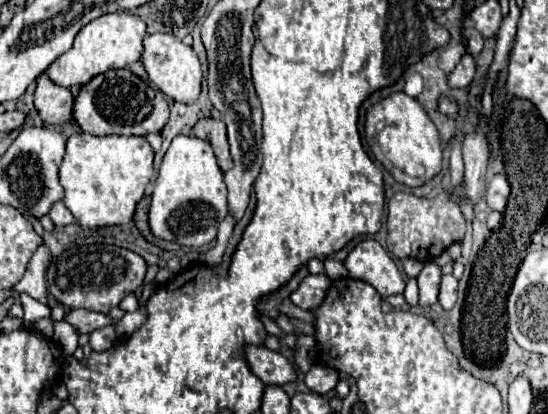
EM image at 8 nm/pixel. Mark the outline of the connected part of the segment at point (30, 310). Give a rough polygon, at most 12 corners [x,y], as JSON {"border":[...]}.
{"border":[[26,293],[19,299],[24,308],[22,321],[33,329],[34,322],[51,316],[50,307]]}

